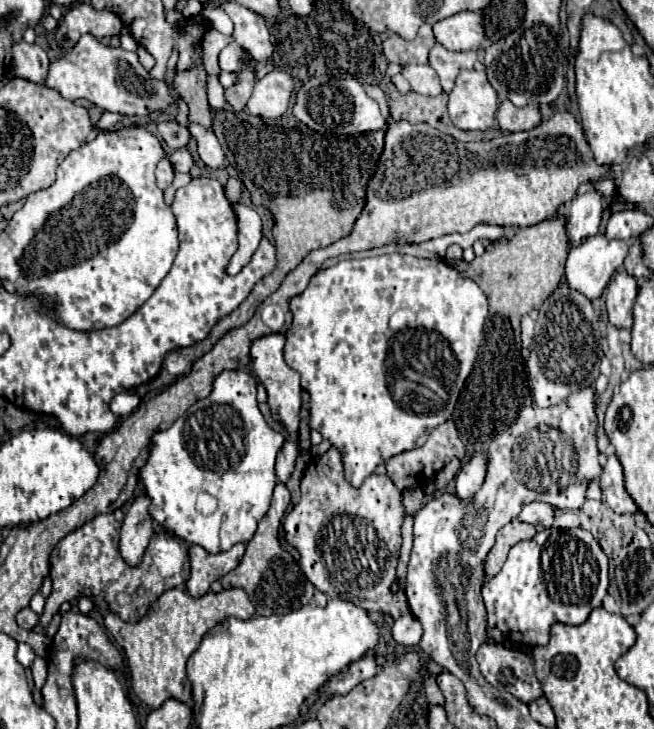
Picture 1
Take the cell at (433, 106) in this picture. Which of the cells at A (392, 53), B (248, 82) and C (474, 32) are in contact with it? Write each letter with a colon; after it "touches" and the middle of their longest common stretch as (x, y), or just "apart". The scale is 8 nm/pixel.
A: apart
B: apart
C: apart

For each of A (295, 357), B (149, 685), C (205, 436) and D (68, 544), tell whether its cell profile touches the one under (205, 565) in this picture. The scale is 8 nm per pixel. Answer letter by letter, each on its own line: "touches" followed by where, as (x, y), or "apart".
A: apart
B: touches (192, 596)
C: touches (216, 553)
D: touches (189, 566)

